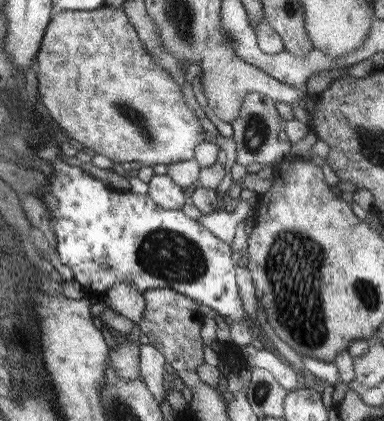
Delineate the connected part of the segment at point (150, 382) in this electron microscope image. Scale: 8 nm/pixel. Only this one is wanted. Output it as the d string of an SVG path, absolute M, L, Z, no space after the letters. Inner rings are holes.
M138 344L140 380L154 400L161 404L165 398L162 388L162 374L164 374L165 358L151 344Z

